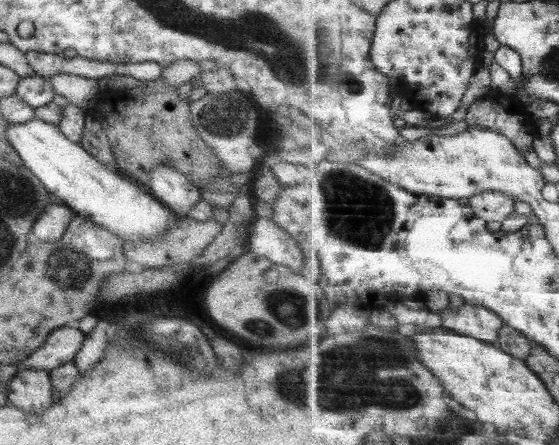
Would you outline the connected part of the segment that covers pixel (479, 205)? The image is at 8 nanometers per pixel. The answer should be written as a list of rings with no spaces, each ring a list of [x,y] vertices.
[[[490,191],[473,197],[469,206],[478,218],[487,222],[504,222],[517,209],[517,202],[501,191]]]

